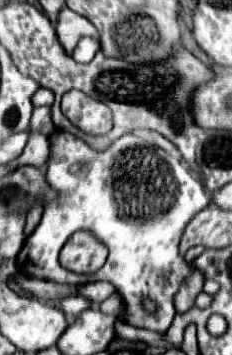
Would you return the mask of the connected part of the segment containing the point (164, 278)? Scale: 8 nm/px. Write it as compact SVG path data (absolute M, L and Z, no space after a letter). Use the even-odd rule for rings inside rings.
M69 132L51 134L51 158L47 164L45 178L49 180L49 186L57 192L57 196L49 204L45 204L45 212L43 212L39 226L25 240L25 246L21 248L17 256L17 270L21 274L29 272L39 278L67 282L67 284L87 284L87 282L97 282L97 280L113 282L125 302L127 324L143 326L143 328L157 330L157 332L167 332L175 316L173 296L179 284L189 274L187 262L179 256L179 240L181 240L183 228L199 210L203 210L211 202L201 180L195 178L187 170L187 196L185 196L185 182L181 182L179 160L175 162L173 156L169 156L165 150L153 144L147 144L133 134L123 134L121 138L111 142L107 150L95 150L87 142L83 142L81 138ZM163 178L167 180L171 178L171 184L169 182L163 184ZM77 230L93 232L109 248L107 262L95 274L75 274L75 272L63 270L59 264L59 252L65 240ZM143 298L149 298L151 302L155 302L155 310L149 312L143 306Z

